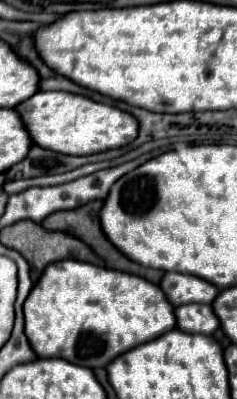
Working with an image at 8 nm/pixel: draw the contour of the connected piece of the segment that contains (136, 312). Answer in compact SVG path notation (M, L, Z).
M79 260L53 262L45 268L43 276L45 278L33 286L31 296L27 296L23 304L25 336L39 358L67 358L69 362L91 370L105 368L115 356L175 328L173 306L167 302L157 284L151 284L141 276L101 268Z

